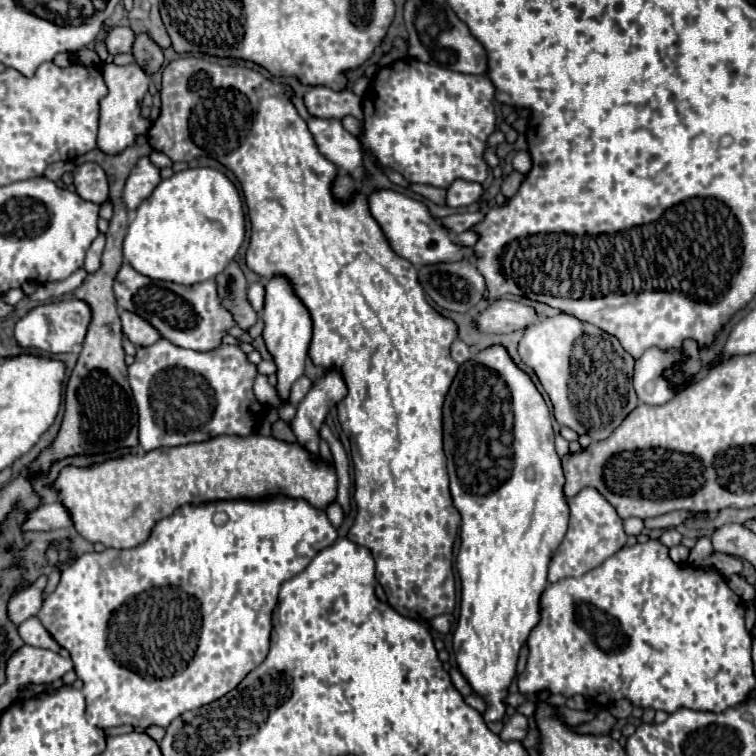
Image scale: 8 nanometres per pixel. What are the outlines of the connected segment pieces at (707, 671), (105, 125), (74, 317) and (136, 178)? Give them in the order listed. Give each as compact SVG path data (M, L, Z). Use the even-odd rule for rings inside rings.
M649 540L645 544L625 546L617 554L609 556L601 566L587 572L583 578L577 578L573 582L557 582L551 584L541 598L543 618L539 626L529 636L529 656L527 666L519 674L519 690L523 694L535 694L535 692L549 692L549 694L563 694L565 698L571 698L575 694L581 694L585 698L591 698L597 706L601 702L609 704L611 700L627 698L633 706L639 708L653 708L653 710L665 710L675 712L679 706L687 706L691 710L711 710L711 712L723 712L731 706L737 706L747 698L751 692L751 686L755 686L755 676L751 670L751 636L745 628L745 608L743 600L727 586L725 578L713 570L701 570L693 564L675 564L669 556L669 548L661 544L659 540Z
M105 64L103 66L103 78L107 84L107 96L101 100L101 118L99 118L99 138L97 148L105 154L121 154L125 148L133 146L137 136L145 136L151 120L141 116L141 98L145 96L149 88L149 76L139 70L139 66L117 66L117 64Z
M65 298L57 302L47 302L43 306L33 308L25 318L15 324L15 340L23 350L39 350L39 352L77 352L87 334L87 326L91 320L91 310L85 302Z
M141 158L125 182L123 200L129 210L135 210L145 198L151 196L155 186L161 182L161 170L149 160Z

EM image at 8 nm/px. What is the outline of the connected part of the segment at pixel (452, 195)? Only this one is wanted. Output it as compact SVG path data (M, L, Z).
M457 180L449 190L447 190L447 206L459 208L459 206L471 206L483 196L483 186L475 182L463 182Z

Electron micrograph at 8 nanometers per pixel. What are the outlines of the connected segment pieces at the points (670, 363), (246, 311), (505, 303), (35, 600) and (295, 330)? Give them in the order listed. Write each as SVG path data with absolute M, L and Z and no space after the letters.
M647 348L641 358L635 360L633 370L633 386L637 392L639 402L649 406L659 406L675 398L685 386L693 382L693 378L683 378L681 384L675 384L671 378L665 376L667 370L673 374L681 372L681 364L687 360L683 348Z
M231 262L215 280L219 284L219 294L223 294L223 302L227 302L227 310L235 314L241 328L249 330L257 322L257 312L247 300L247 282L239 264Z
M501 298L501 300L495 300L479 314L477 328L481 332L509 334L515 330L525 330L529 324L537 320L539 320L539 314L533 306Z
M41 576L35 584L25 588L21 594L11 598L9 602L9 614L15 624L21 624L23 620L35 616L39 612L39 606L43 602L43 588L45 588L47 578Z
M273 276L271 280L267 280L265 292L267 292L265 294L265 308L261 312L261 318L265 322L263 338L265 338L265 344L267 344L269 352L275 358L275 364L277 364L277 392L279 392L281 400L287 400L291 384L299 376L303 376L307 350L309 350L311 336L313 336L313 320L311 320L307 306L299 300L291 282L285 276Z

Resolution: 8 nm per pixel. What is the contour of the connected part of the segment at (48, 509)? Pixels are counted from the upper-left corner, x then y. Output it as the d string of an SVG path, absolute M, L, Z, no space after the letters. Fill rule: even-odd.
M63 502L43 504L39 510L33 510L23 524L25 530L59 530L73 526L71 514Z

